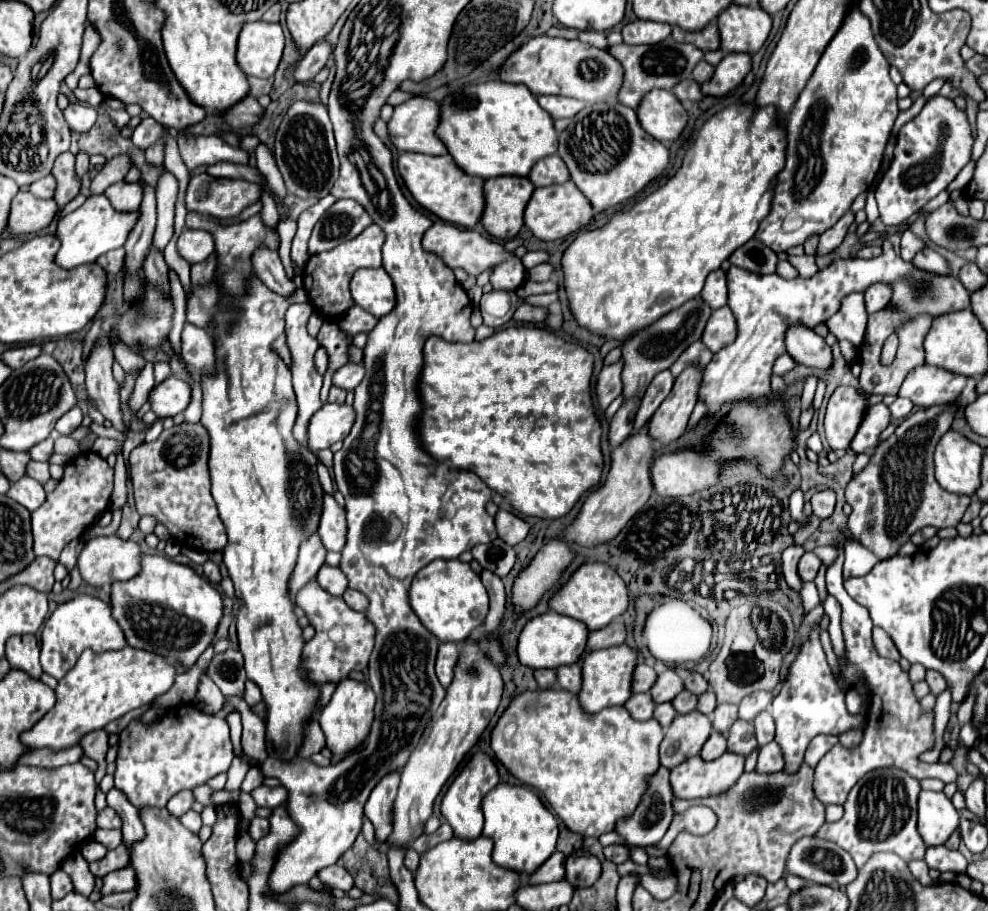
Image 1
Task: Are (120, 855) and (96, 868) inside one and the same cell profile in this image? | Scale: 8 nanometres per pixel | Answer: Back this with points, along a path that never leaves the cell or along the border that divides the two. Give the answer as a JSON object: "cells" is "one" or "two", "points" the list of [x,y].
{"cells":"one","points":[[97,873]]}

